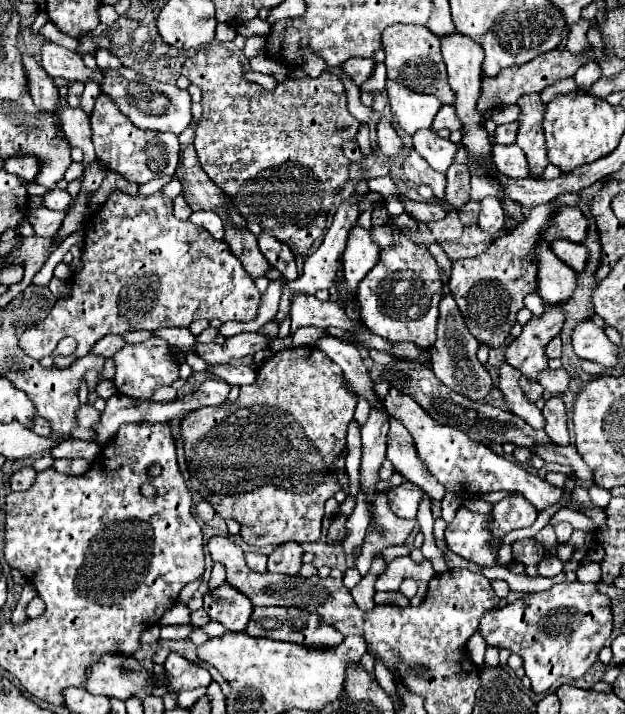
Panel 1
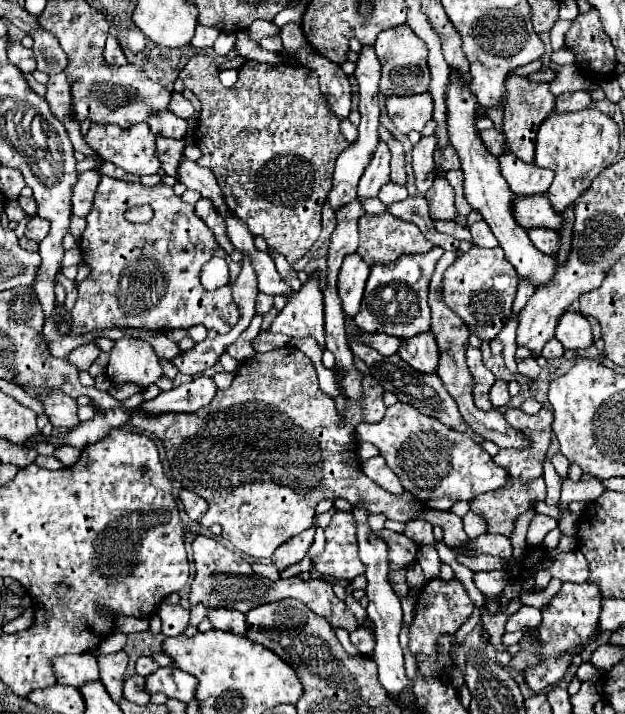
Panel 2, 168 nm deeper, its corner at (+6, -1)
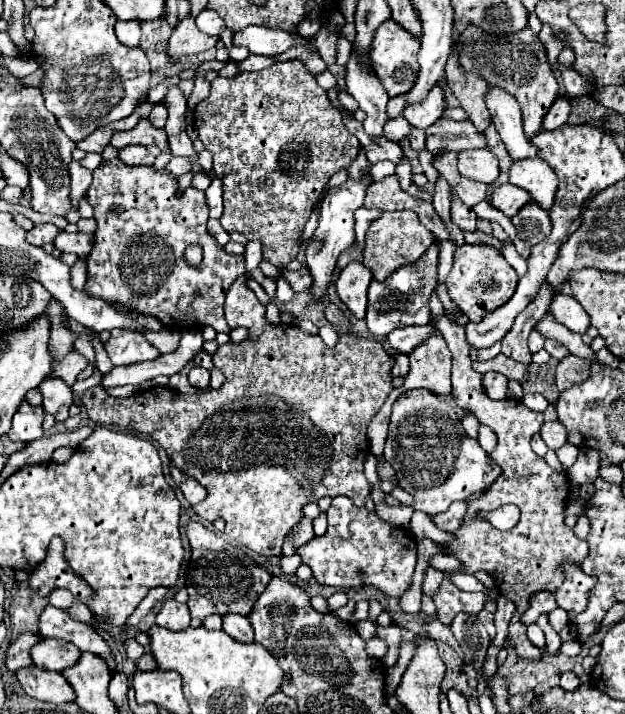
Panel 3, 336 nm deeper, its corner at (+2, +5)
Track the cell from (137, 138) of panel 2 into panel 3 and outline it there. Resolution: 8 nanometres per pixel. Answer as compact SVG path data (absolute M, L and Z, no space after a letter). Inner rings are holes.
M156 105L156 107L152 109L152 113L150 113L150 123L152 123L154 127L164 127L164 125L166 125L166 107Z

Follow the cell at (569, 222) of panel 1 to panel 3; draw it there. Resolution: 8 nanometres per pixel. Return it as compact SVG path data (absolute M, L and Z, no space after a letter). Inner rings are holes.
M510 183L498 187L498 189L492 193L492 199L490 199L490 203L492 203L496 209L500 209L506 217L514 217L524 205L528 205L528 203L532 203L532 201L534 201L534 199L530 197L530 193L526 193L524 189L518 189L518 187L510 185Z

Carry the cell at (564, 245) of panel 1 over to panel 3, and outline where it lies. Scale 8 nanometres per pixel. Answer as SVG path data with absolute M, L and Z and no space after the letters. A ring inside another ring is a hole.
M536 203L526 205L526 209L520 209L520 213L512 217L512 223L518 231L518 237L528 241L530 245L544 241L550 235L550 229L552 229L548 211L544 211Z

